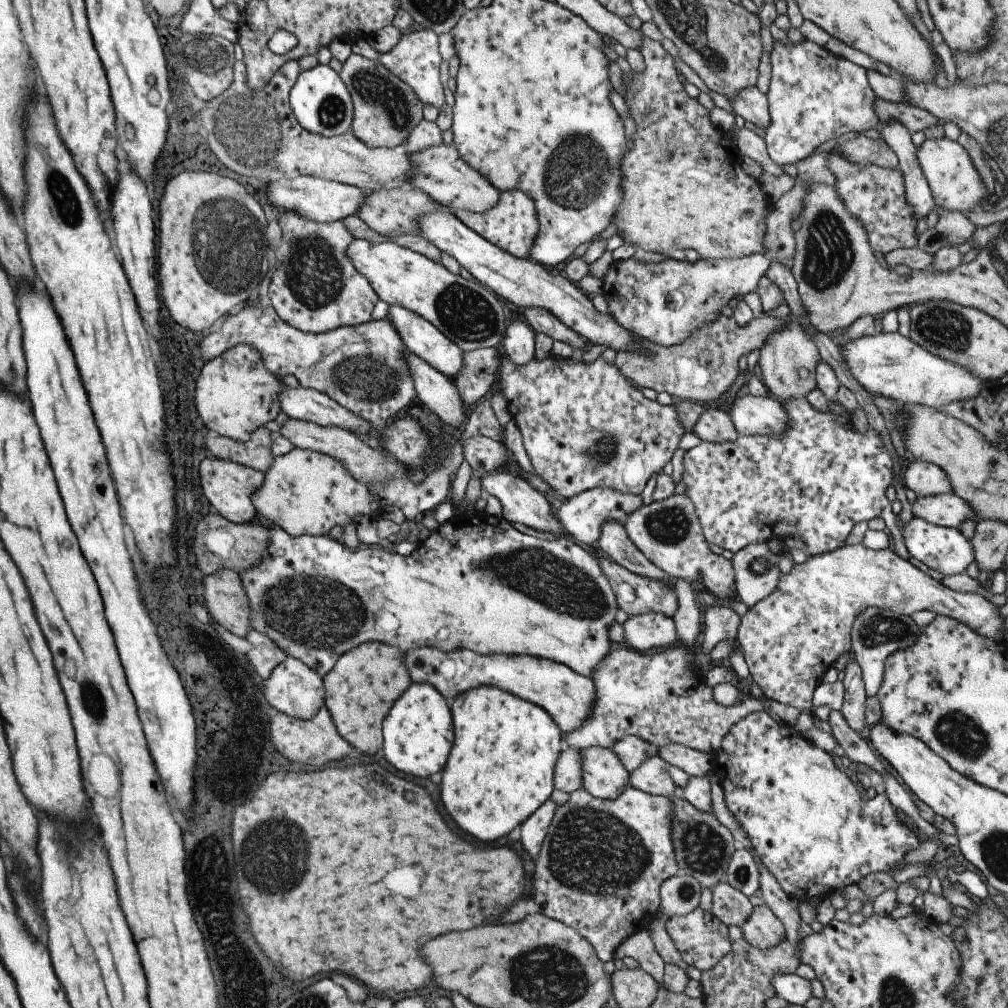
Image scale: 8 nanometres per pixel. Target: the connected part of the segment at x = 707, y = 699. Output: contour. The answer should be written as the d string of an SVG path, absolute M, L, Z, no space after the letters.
M684 645L649 652L636 652L636 650L621 647L608 652L592 674L591 679L596 688L596 700L594 700L592 712L588 714L588 718L578 730L563 734L564 740L569 746L576 746L576 748L611 749L622 736L637 736L658 747L681 744L711 755L722 752L722 740L736 722L740 722L751 712L759 710L768 712L768 710L760 704L760 699L752 696L742 704L722 706L720 702L714 700L714 687L706 684L705 673L697 669L696 663L694 654L689 653L688 647Z

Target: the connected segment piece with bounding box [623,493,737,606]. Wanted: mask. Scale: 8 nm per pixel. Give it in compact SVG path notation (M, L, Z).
M685 493L644 505L640 510L632 512L623 526L638 550L670 576L688 580L709 591L716 596L720 605L727 606L729 601L737 599L733 564L731 560L712 552L702 532L695 505Z

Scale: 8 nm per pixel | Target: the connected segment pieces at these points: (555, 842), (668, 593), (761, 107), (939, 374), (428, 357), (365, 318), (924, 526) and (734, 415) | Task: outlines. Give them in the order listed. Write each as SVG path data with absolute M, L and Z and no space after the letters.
M632 787L624 788L622 794L618 798L614 798L614 800L596 798L583 788L571 792L568 802L559 806L558 810L556 810L556 814L548 827L548 834L546 834L546 838L544 838L544 842L542 843L540 854L535 860L536 868L534 868L535 874L534 880L532 880L534 893L530 895L530 898L534 900L537 912L574 928L578 934L581 934L583 938L586 938L594 946L598 958L603 963L608 962L608 960L614 960L614 953L623 940L641 930L648 929L657 918L660 908L660 887L662 883L667 878L680 874L680 868L678 868L678 862L676 862L674 856L674 846L672 846L672 818L674 818L674 814L672 814L672 802L670 802L670 798L645 793Z
M598 557L598 564L616 594L619 608L629 616L660 613L671 617L678 610L675 588L668 582L638 576L610 559Z
M756 84L748 86L734 98L728 98L734 114L738 114L746 121L753 122L760 128L768 128L770 124L769 102L767 95L762 93Z
M875 330L839 346L850 373L857 382L874 396L884 396L905 404L929 406L941 411L946 404L966 400L982 394L989 384L976 378L970 370L942 360L912 342L910 337L896 332Z
M388 305L387 318L392 322L392 326L396 328L396 332L402 338L402 342L406 342L409 353L419 356L424 362L428 362L432 368L439 370L448 378L456 378L456 374L462 370L465 355L465 352L459 346L456 346L452 340L448 340L440 330L427 320L424 320L422 316L414 314L414 312L410 312L410 310L402 308L402 306Z
M280 210L278 225L282 238L275 245L276 263L268 291L269 305L278 316L296 330L312 334L370 321L379 298L346 256L346 248L356 240L346 224L314 222L296 212Z
M914 516L906 526L902 528L905 546L910 556L920 560L934 570L946 575L957 575L966 571L966 568L975 560L974 547L968 542L964 534L952 527L943 527L926 522L924 518Z
M738 395L727 409L740 435L784 436L788 428L788 414L784 406L771 395Z

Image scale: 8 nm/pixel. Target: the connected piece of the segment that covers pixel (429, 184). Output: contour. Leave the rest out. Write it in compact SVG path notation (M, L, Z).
M442 143L436 148L426 148L422 152L408 153L408 156L410 156L412 168L414 168L414 174L410 178L411 188L426 192L434 202L438 202L450 210L465 210L478 214L482 214L498 204L501 192L488 178L484 178L483 174L474 170L472 166L468 166L460 158L454 143L452 146L444 146Z

